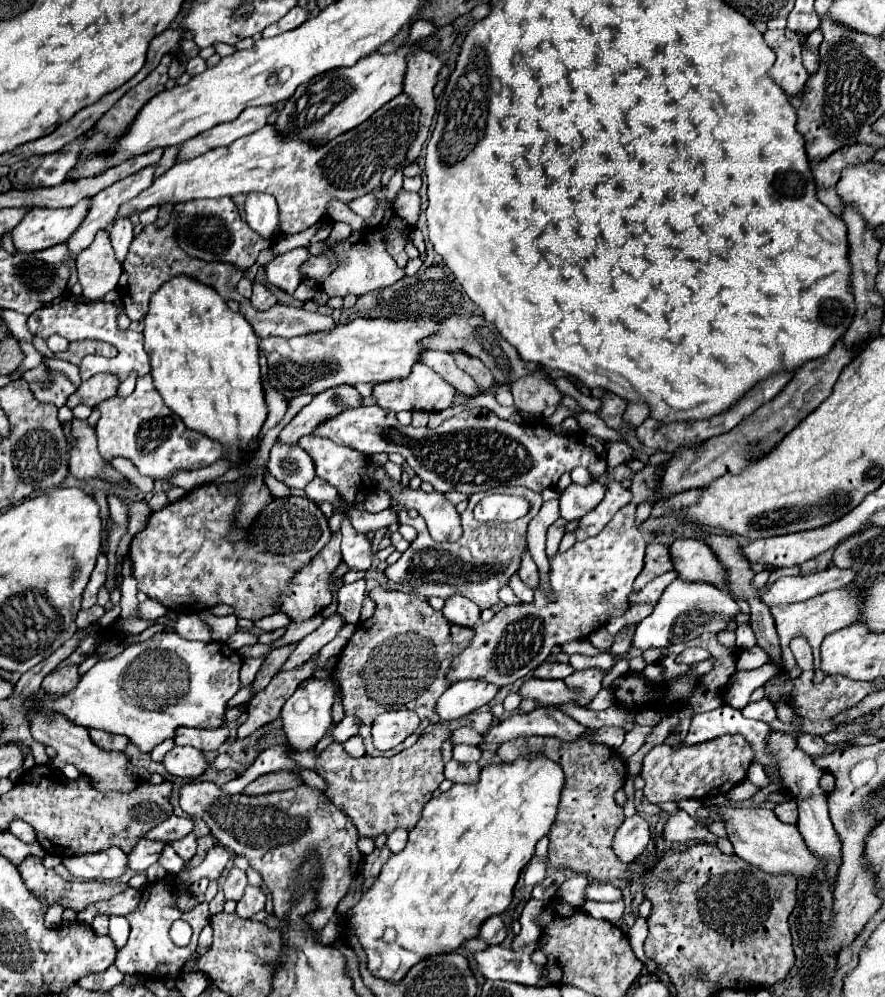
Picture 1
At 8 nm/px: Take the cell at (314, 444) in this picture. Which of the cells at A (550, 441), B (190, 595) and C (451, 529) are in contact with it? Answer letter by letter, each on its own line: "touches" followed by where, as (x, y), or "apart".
A: touches (341, 445)
B: touches (328, 526)
C: touches (370, 475)

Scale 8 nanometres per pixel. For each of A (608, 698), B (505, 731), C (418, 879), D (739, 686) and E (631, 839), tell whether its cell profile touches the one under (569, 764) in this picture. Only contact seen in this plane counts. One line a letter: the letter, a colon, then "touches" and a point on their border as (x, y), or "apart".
A: apart
B: touches (545, 735)
C: touches (563, 784)
D: apart
E: touches (613, 848)

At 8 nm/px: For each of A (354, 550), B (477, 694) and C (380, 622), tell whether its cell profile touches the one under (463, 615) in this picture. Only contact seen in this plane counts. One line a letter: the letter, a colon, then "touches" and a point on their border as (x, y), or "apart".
A: apart
B: apart
C: touches (454, 623)

